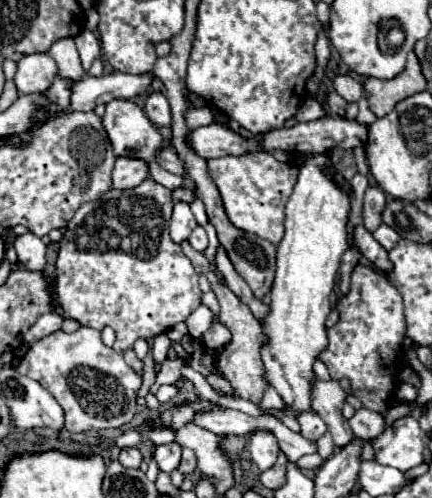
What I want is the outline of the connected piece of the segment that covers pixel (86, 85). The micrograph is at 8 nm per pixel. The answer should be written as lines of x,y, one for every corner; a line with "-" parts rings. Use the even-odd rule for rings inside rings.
111,73
101,77
83,77
71,83
71,101
57,115
67,115
73,111
93,111
99,103
109,103
113,99
131,99
151,85
153,75
133,77
127,73

